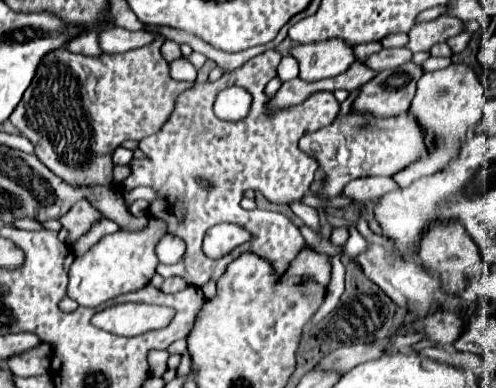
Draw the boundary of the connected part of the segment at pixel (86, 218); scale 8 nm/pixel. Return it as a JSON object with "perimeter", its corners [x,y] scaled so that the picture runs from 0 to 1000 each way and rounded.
{"perimeter":[[[139,544],[135,559],[127,559],[127,564],[119,564],[119,570],[123,570],[123,580],[139,595],[135,626],[147,637],[151,621],[155,621],[163,606],[171,606],[171,601],[183,590],[188,575],[196,575],[196,570],[204,570],[204,564],[208,564],[208,554],[200,554],[200,544]]]}

